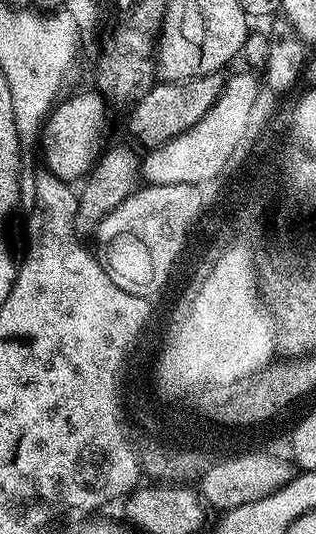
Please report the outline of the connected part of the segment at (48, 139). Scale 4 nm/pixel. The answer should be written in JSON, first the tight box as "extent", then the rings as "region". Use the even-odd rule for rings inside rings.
{"extent":[39,93,107,183],"region":[[[76,93],[57,101],[52,112],[45,118],[39,140],[39,157],[42,162],[45,160],[44,168],[60,181],[70,183],[80,182],[97,164],[103,152],[101,132],[105,129],[107,110],[107,102],[100,93]]]}

